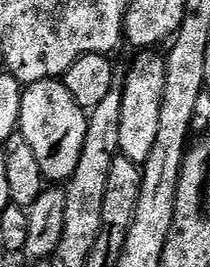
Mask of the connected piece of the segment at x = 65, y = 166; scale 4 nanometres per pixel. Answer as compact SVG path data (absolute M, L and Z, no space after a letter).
M63 80L39 81L21 92L18 132L26 139L26 143L30 143L38 159L38 167L42 167L45 182L64 183L72 178L82 155L87 130L88 117L85 110L74 103Z

